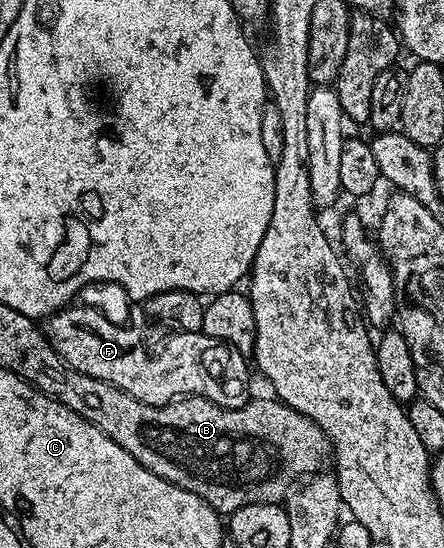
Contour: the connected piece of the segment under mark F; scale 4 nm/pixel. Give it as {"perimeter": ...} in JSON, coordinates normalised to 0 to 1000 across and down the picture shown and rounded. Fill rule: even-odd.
{"perimeter":[[[158,557],[124,575],[108,577],[106,609],[110,628],[133,644],[133,651],[160,673],[187,681],[196,688],[214,688],[223,695],[241,695],[268,710],[277,710],[295,724],[331,739],[365,743],[392,728],[444,721],[495,743],[543,743],[563,726],[561,670],[554,650],[509,626],[484,622],[455,611],[450,604],[399,604],[372,626],[372,635],[356,648],[333,648],[318,628],[318,604],[309,597],[270,597],[252,589],[236,575],[225,575],[209,560],[173,560]]]}

